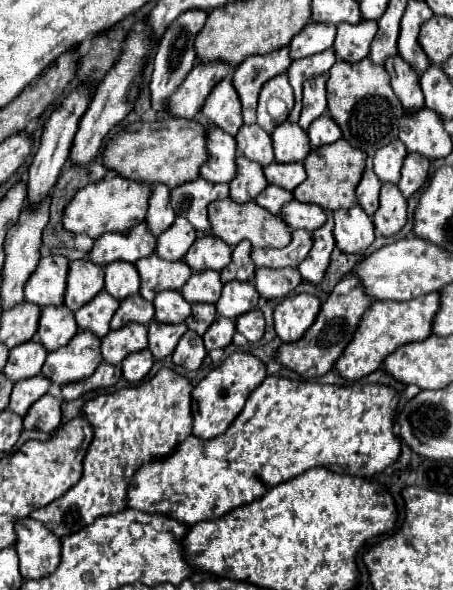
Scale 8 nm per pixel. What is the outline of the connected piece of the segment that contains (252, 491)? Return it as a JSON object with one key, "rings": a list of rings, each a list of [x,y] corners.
{"rings":[[[267,376],[249,394],[245,408],[241,410],[237,420],[233,420],[227,432],[213,440],[199,440],[195,436],[189,436],[169,456],[143,464],[129,482],[127,508],[171,516],[185,526],[193,526],[203,520],[217,520],[225,512],[261,498],[267,488],[291,480],[307,472],[309,468],[323,466],[339,474],[371,478],[399,458],[401,440],[393,434],[395,408],[397,392],[389,386],[331,386],[317,382],[297,382],[283,376]]]}

